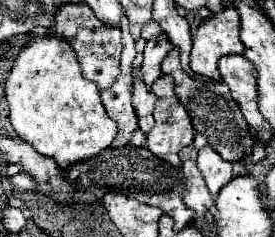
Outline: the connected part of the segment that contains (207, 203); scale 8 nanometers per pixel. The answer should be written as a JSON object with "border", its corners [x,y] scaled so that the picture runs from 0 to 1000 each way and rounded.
{"border":[[[676,620],[655,637],[662,671],[662,722],[676,747],[676,789],[669,789],[669,857],[684,882],[713,899],[749,899],[778,865],[778,823],[749,797],[749,772],[713,705],[713,629]]]}

